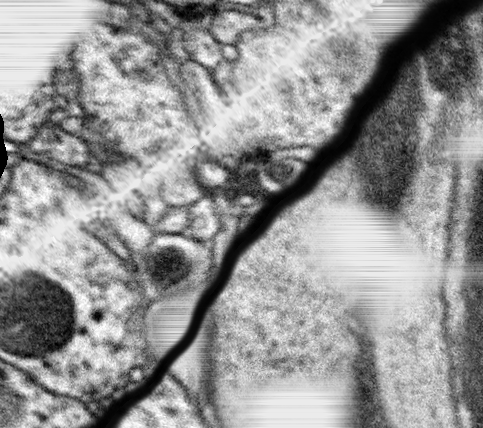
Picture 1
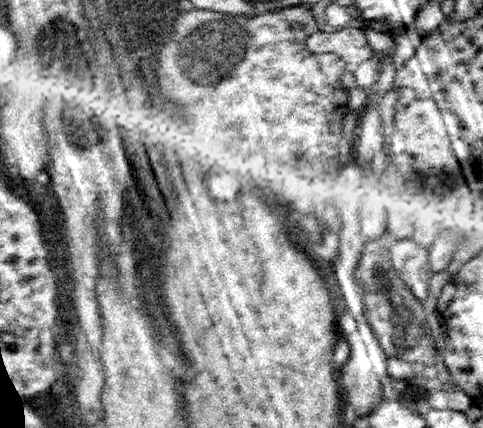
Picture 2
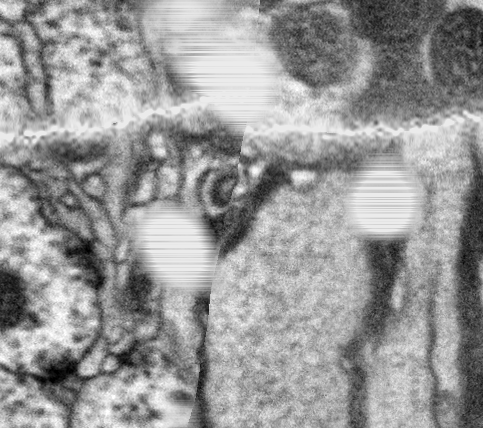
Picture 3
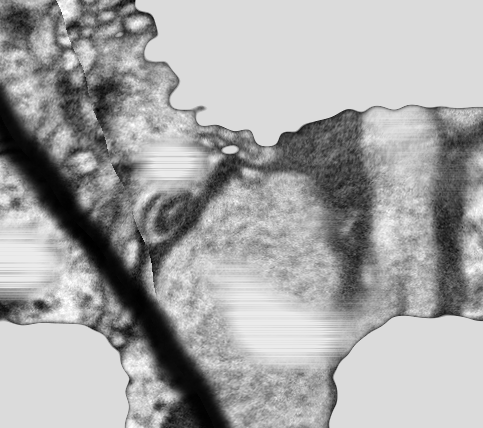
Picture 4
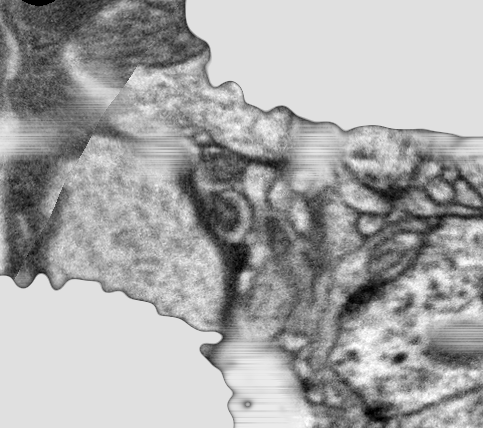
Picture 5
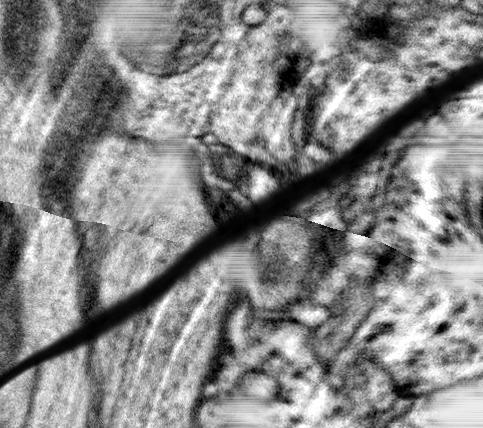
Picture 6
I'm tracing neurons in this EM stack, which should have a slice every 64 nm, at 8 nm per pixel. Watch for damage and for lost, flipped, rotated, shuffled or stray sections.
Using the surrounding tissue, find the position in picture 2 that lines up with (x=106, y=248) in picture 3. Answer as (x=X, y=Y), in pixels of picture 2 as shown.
(x=435, y=282)

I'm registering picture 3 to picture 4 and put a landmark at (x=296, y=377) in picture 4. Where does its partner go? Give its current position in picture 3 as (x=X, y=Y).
(x=316, y=397)

